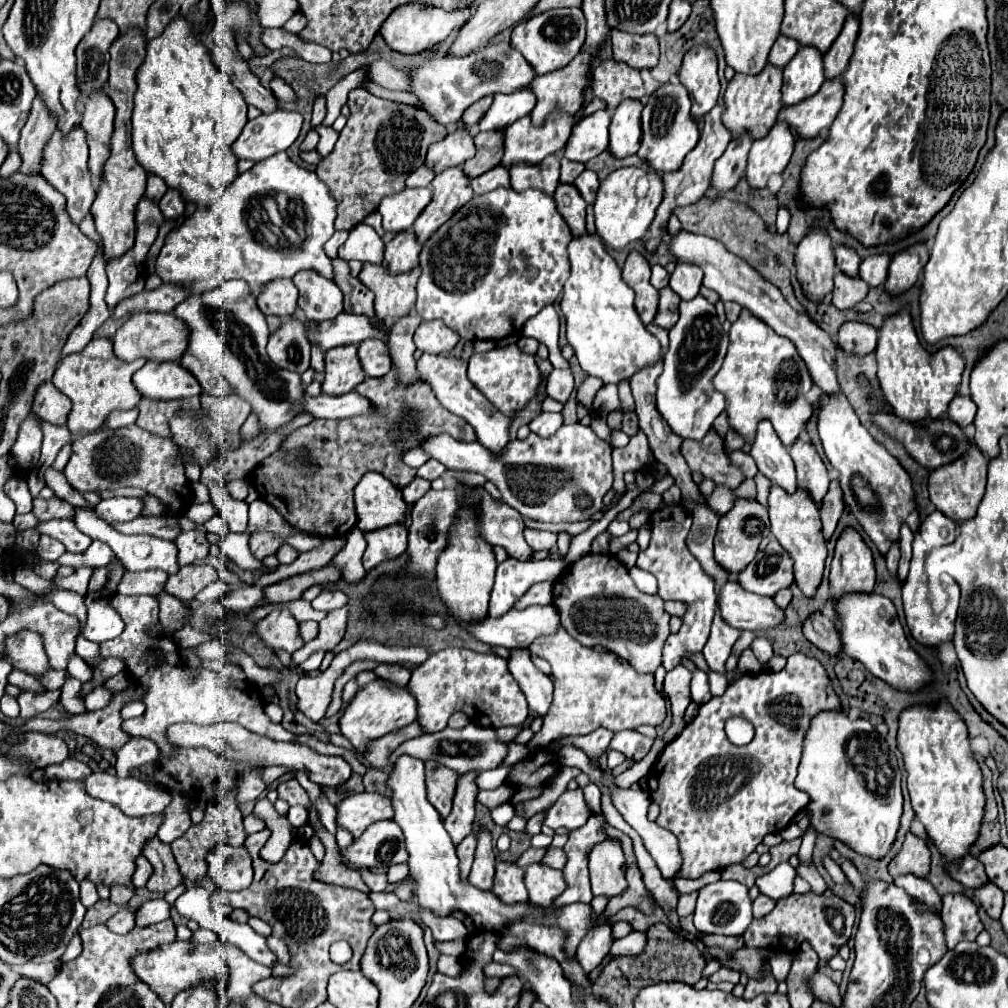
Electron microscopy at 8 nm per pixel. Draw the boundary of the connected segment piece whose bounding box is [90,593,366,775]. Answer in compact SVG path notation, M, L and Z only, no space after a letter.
M114 593L110 599L110 607L122 617L126 623L124 631L110 641L100 643L100 657L96 663L90 665L94 671L104 659L108 657L118 657L122 659L126 671L134 677L134 681L144 687L144 703L146 703L146 717L136 717L128 719L122 723L122 729L134 737L146 737L152 739L160 751L176 751L176 745L172 745L166 737L166 729L174 723L196 723L196 725L212 725L218 721L234 721L240 723L242 727L270 737L274 741L290 741L290 743L302 743L308 745L310 749L323 754L343 757L352 767L354 773L364 775L366 767L357 758L355 752L343 747L335 746L332 743L322 743L314 735L294 735L286 731L282 725L272 725L270 717L264 713L264 699L262 695L256 697L252 693L252 687L238 689L234 687L228 679L218 675L216 671L208 667L188 667L182 663L180 649L174 643L174 639L166 637L166 647L164 647L164 637L154 635L154 625L158 625L158 605L156 599L150 595L122 595Z

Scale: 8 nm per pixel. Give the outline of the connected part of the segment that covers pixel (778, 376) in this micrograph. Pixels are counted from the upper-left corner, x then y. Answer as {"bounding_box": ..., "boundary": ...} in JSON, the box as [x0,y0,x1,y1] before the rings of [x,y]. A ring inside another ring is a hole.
{"bounding_box":[712,309,812,447],"boundary":[[[742,309],[730,327],[728,353],[712,383],[726,395],[730,427],[750,443],[754,441],[758,421],[770,419],[782,443],[790,447],[812,415],[812,405],[806,399],[812,379],[796,347],[792,347],[790,339],[776,335],[772,327],[762,319],[756,319],[748,309]]]}

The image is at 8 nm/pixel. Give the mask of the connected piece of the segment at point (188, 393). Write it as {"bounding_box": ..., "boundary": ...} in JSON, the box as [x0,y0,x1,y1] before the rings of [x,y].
{"bounding_box":[132,361,202,399],"boundary":[[[148,361],[134,373],[132,381],[144,399],[184,399],[202,393],[196,377],[180,363]]]}

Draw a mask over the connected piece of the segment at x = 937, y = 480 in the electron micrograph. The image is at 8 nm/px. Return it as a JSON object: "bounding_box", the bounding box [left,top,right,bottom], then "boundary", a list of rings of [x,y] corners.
{"bounding_box":[928,445,988,521],"boundary":[[[972,445],[968,449],[968,455],[964,455],[964,459],[956,459],[956,463],[952,463],[952,465],[932,469],[930,483],[928,483],[930,501],[936,505],[936,509],[940,509],[952,521],[962,521],[962,519],[974,517],[976,507],[978,507],[978,503],[984,495],[984,487],[986,487],[986,467],[988,467],[986,457],[980,453],[980,449],[976,445]]]}

